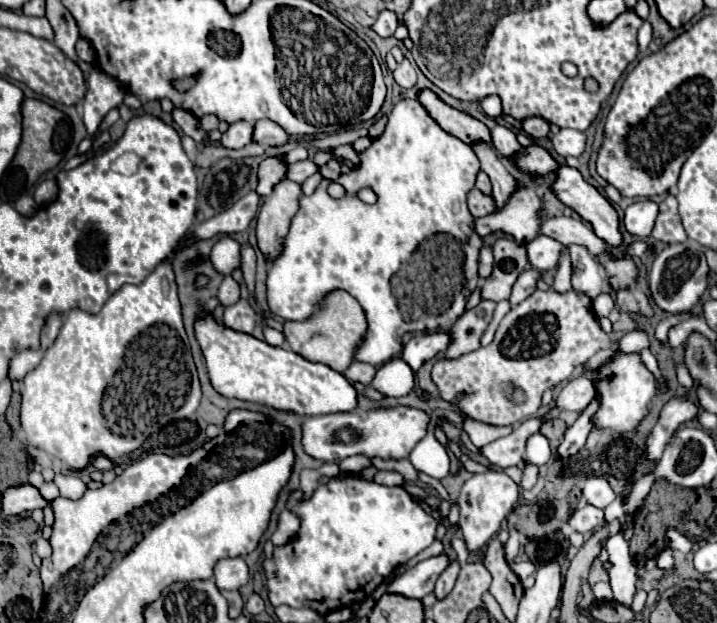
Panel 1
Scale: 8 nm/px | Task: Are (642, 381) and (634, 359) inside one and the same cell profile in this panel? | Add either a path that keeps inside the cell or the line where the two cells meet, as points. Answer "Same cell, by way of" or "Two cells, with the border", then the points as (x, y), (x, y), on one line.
Same cell, by way of (632, 372)

